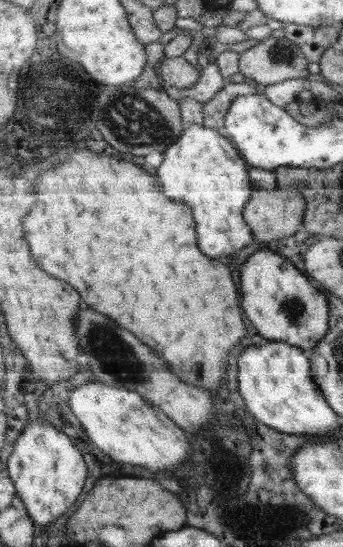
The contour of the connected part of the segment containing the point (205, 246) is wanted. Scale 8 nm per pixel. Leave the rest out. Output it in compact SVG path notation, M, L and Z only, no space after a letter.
M188 124L177 142L164 151L164 161L154 171L162 182L164 194L168 194L168 198L176 198L178 202L184 202L186 206L196 210L194 216L196 226L200 226L200 250L204 250L204 254L208 254L210 258L230 256L250 246L252 240L251 228L243 219L244 207L250 201L249 172L246 170L246 162L242 160L242 155L230 146L232 144L226 137L214 132L214 128L208 128L203 124Z

